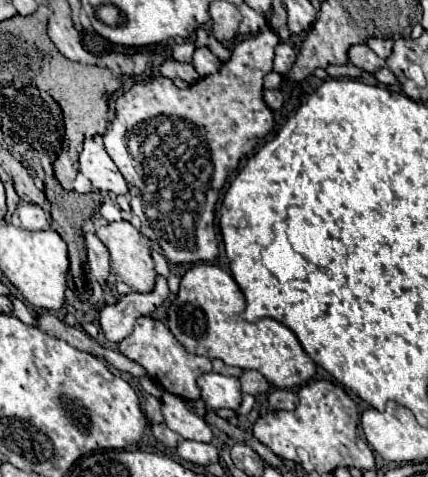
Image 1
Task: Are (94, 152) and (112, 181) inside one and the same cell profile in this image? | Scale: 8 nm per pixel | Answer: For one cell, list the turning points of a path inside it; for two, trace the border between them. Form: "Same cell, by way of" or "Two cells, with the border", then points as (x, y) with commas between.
Same cell, by way of (108, 174), (114, 180)

